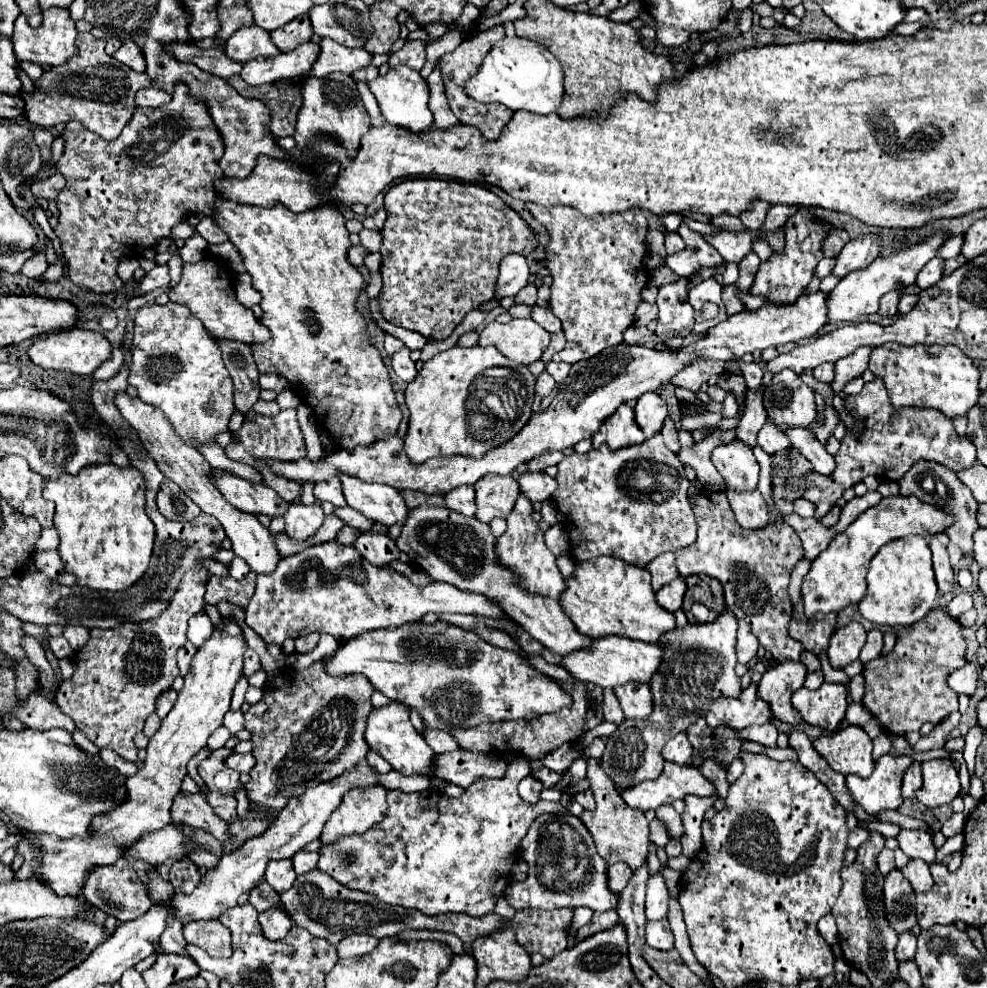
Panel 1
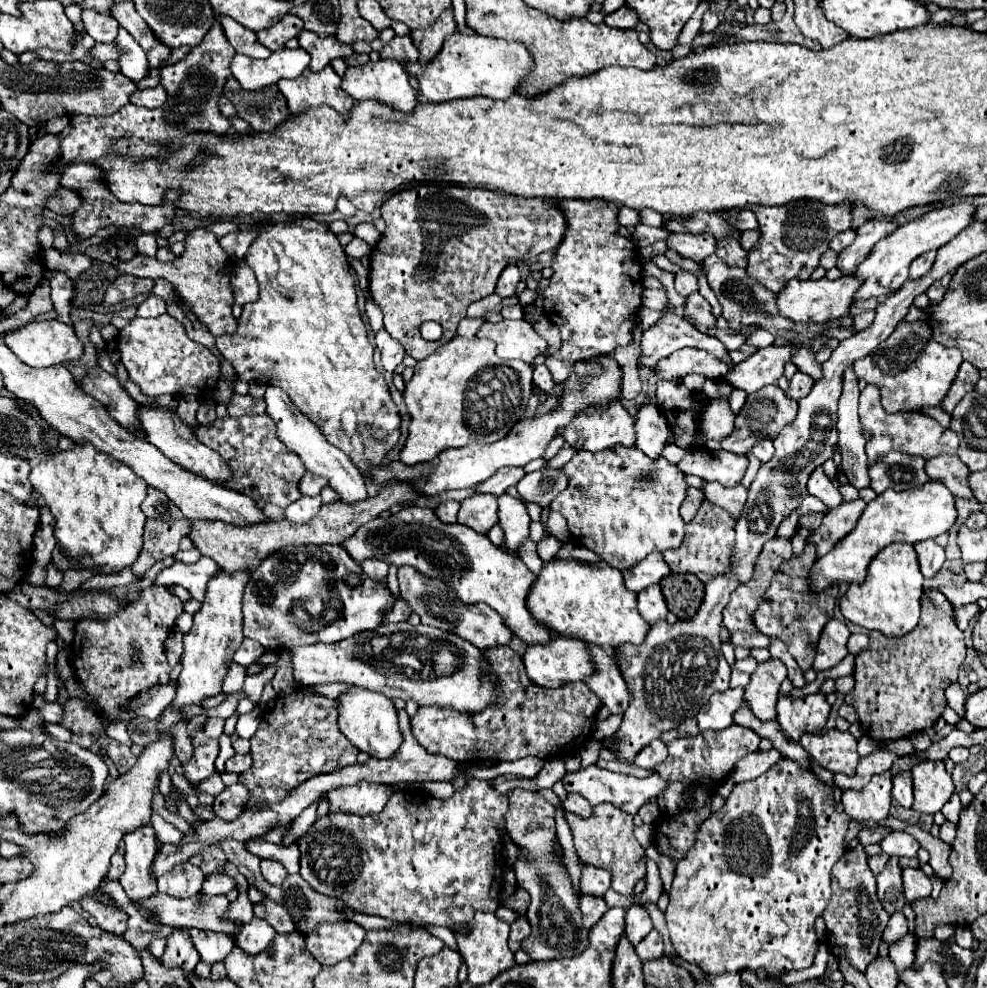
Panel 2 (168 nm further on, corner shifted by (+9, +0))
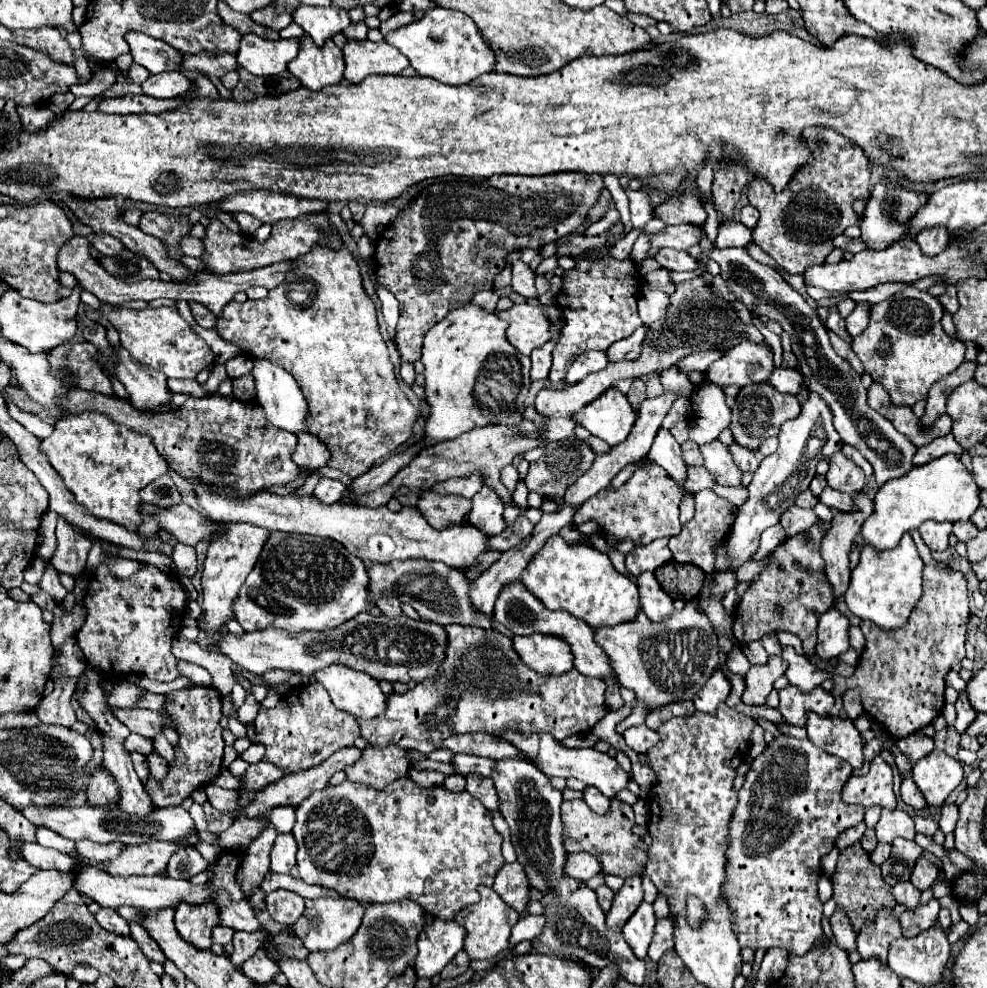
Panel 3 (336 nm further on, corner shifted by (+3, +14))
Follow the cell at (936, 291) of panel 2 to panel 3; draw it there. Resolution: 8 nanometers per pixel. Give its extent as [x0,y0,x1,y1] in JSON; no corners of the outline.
[937,285,959,313]

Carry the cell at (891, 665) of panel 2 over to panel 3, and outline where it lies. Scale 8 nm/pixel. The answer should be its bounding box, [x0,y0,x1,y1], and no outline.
[847,565,969,739]

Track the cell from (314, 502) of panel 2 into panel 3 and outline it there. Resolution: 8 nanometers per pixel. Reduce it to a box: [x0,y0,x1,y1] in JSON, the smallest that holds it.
[313,477,345,503]

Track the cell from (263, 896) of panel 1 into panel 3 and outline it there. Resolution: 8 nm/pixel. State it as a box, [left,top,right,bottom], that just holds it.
[265,889,305,925]

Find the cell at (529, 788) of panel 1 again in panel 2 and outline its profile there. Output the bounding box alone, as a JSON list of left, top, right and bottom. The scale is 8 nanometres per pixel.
[507,789,589,961]

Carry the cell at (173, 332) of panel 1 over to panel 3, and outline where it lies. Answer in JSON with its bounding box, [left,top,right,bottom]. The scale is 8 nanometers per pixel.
[107,307,215,379]

